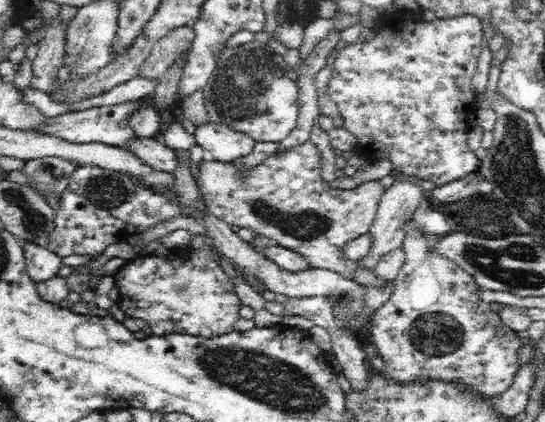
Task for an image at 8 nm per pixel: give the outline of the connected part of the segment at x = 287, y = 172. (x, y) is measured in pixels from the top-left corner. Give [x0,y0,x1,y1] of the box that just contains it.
[197,140,385,286]

